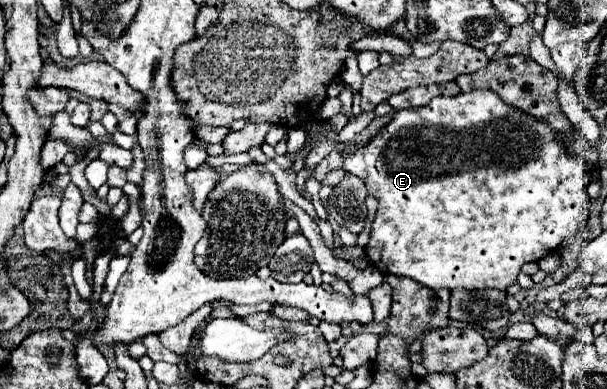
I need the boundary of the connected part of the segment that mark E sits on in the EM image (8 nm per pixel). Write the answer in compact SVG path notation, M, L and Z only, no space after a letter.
M473 90L469 94L457 94L453 98L447 96L437 96L433 98L427 106L419 108L409 108L409 110L395 110L393 122L377 134L377 138L369 140L369 146L363 146L343 162L343 170L349 174L361 178L367 186L367 194L377 198L379 208L377 216L371 224L371 234L369 242L365 246L369 262L383 274L395 274L395 276L405 276L413 278L415 282L421 282L423 286L431 290L489 290L497 288L505 292L511 284L517 282L517 274L521 272L521 266L525 262L537 262L543 256L551 254L567 236L573 232L581 230L583 224L587 222L589 214L589 198L587 198L587 184L589 184L589 166L575 158L571 152L565 150L561 142L555 140L555 132L545 126L545 122L535 120L533 116L507 106L493 90Z

